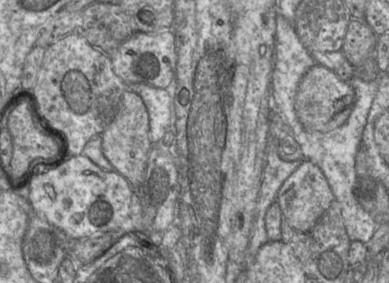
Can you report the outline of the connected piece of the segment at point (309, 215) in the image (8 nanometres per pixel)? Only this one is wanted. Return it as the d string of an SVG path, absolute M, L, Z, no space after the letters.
M303 159L280 187L276 201L288 224L296 231L307 232L334 201L334 195L321 169L310 160Z

